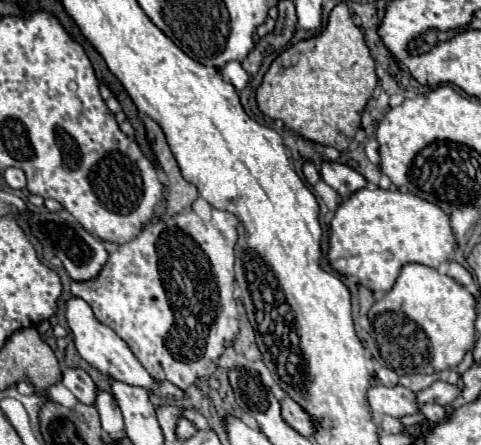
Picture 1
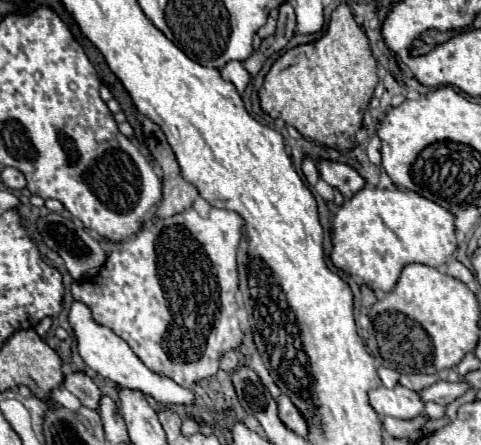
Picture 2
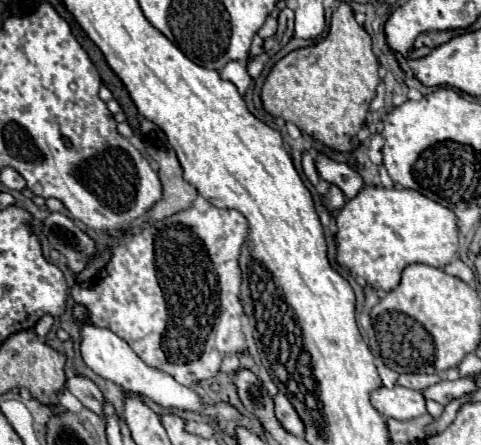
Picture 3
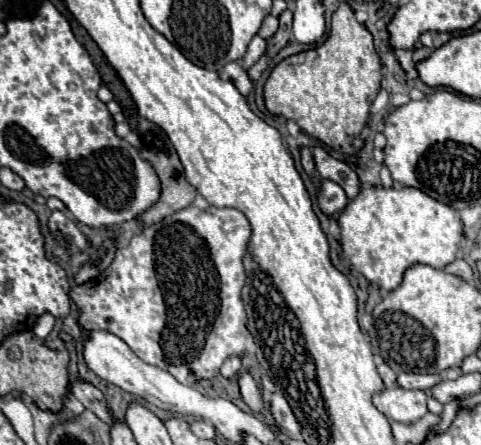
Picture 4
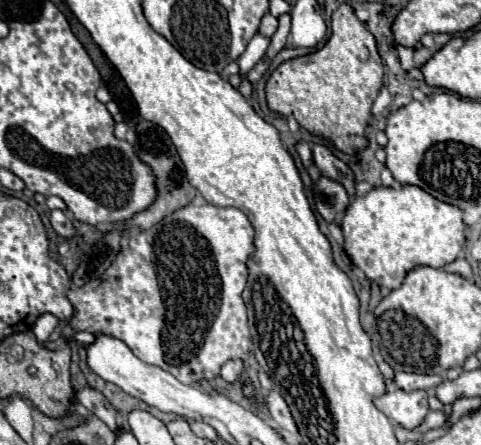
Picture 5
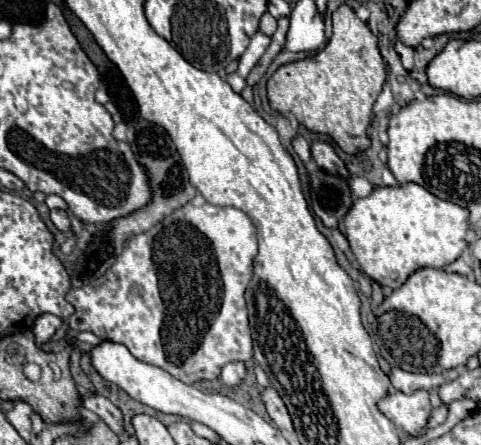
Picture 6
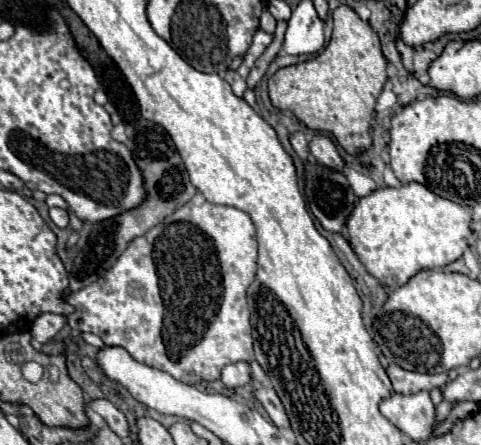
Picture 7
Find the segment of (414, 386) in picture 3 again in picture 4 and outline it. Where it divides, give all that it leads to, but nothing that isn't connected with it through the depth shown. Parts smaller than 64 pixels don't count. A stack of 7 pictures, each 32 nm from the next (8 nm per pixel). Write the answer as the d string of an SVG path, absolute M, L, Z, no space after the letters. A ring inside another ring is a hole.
M398 374L396 384L408 390L428 390L432 386L436 386L438 382L442 382L442 378L438 374Z

